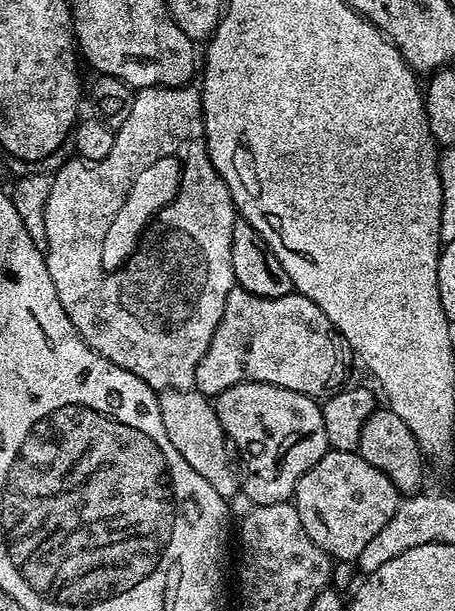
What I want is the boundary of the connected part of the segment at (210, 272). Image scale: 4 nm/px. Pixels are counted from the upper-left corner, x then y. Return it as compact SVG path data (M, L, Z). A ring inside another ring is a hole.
M157 85L156 87L140 89L133 94L128 119L124 120L123 125L116 130L112 151L108 151L107 157L99 161L72 159L68 163L64 163L64 167L60 167L52 175L50 190L48 191L48 203L44 207L44 233L46 235L44 256L46 266L48 267L48 275L52 275L52 283L56 287L56 295L60 295L60 303L64 307L68 319L72 319L76 331L85 339L90 349L95 349L104 359L116 363L116 367L124 367L124 371L132 371L132 375L144 379L144 383L148 383L148 387L152 387L155 391L189 389L194 384L196 367L200 367L200 359L204 359L204 353L208 351L208 343L212 343L212 335L216 335L216 327L220 323L220 315L224 315L224 303L228 299L228 291L235 288L236 285L234 272L232 271L232 227L235 220L236 210L232 203L232 195L228 191L224 179L220 179L216 167L212 167L210 156L206 150L201 92L190 85ZM172 151L176 151L174 155L182 155L184 157L186 169L188 169L186 185L184 185L184 191L182 191L182 197L180 197L178 205L174 205L166 213L162 213L162 217L154 217L150 213L150 217L140 227L138 237L136 237L130 253L118 265L106 267L104 263L100 263L100 253L98 253L100 249L98 247L100 247L100 241L102 241L104 233L108 231L108 225L114 221L116 213L120 209L124 209L124 205L126 205L130 179L134 177L136 171L140 171L150 161L154 161L154 157L160 157L160 153L172 153Z

